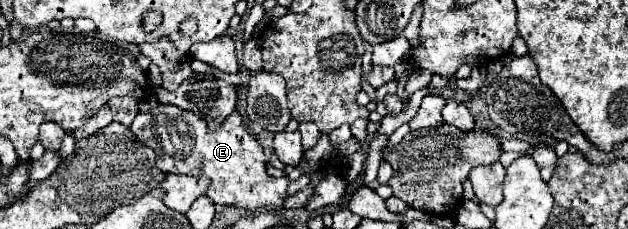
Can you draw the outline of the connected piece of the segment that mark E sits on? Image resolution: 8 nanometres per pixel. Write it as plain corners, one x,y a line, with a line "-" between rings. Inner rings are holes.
157,105
147,113
139,113
131,125
135,137
157,153
157,169
165,173
183,173
201,177
207,175
211,185
207,197
217,205
237,205
249,211
269,209
281,211
287,199
289,179
269,177
265,171
263,147
243,125
239,111
233,111
217,131
207,129
207,117
179,109
175,105

